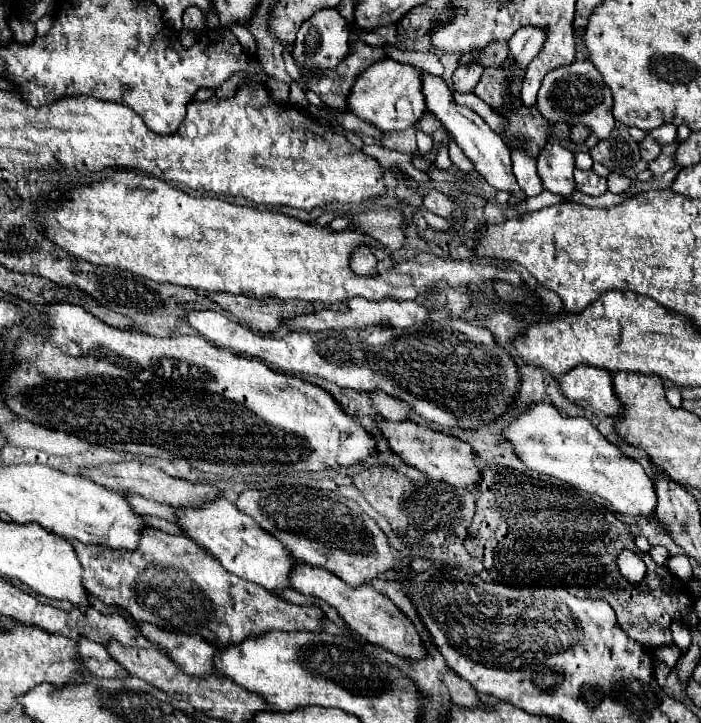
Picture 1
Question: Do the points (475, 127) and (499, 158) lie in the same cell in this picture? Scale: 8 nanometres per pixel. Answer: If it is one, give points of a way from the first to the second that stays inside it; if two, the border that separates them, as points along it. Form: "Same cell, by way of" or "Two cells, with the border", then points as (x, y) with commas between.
Same cell, by way of (485, 146)

